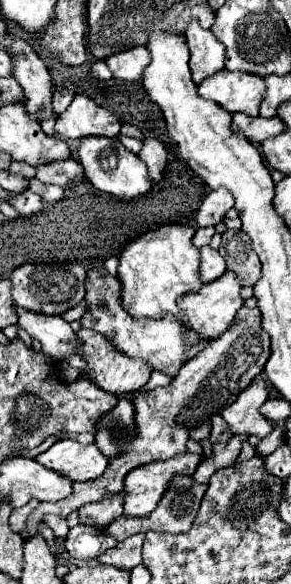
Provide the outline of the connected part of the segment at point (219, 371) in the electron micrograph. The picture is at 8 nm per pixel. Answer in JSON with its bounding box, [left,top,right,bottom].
[20,306,270,540]

